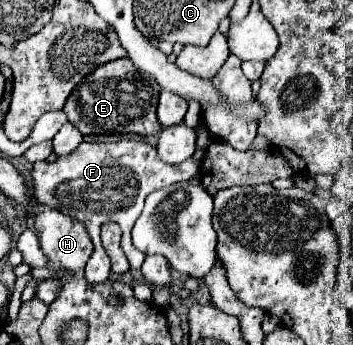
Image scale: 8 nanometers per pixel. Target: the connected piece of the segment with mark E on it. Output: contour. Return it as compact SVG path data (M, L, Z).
M130 57L110 61L84 77L66 99L64 113L82 135L122 135L134 133L142 137L156 135L162 125L156 117L160 85L156 79L134 67Z

